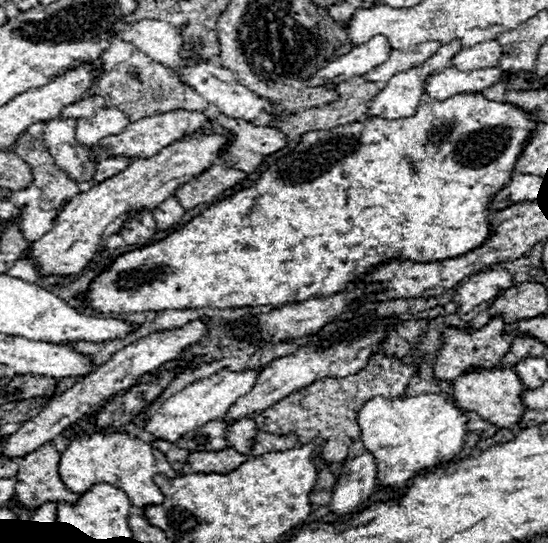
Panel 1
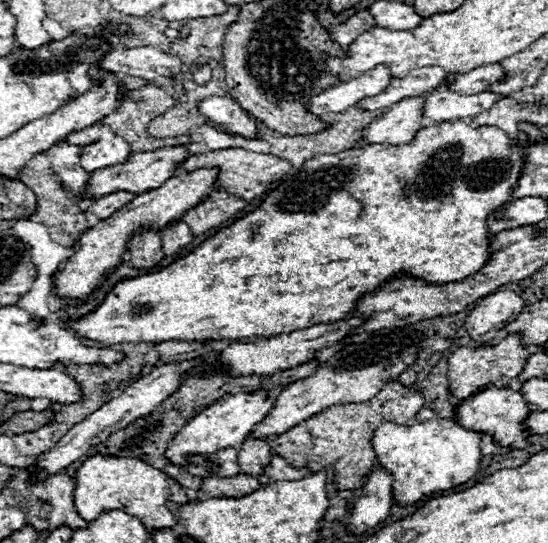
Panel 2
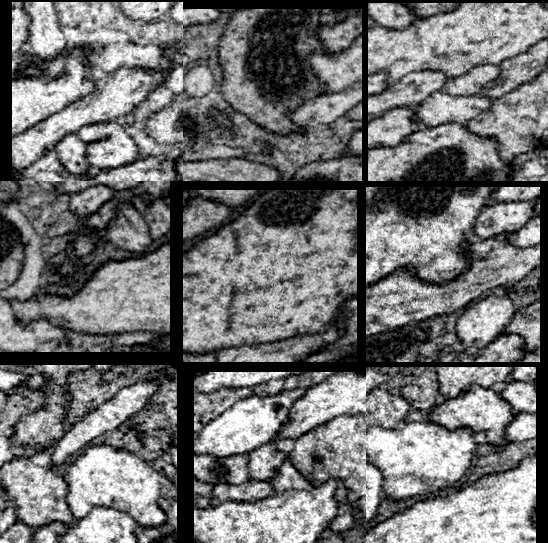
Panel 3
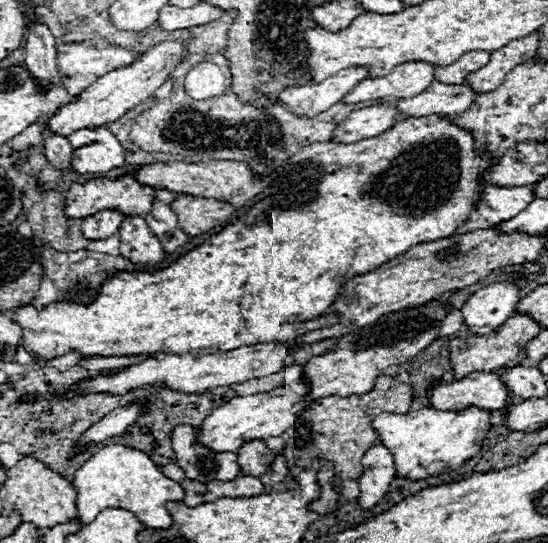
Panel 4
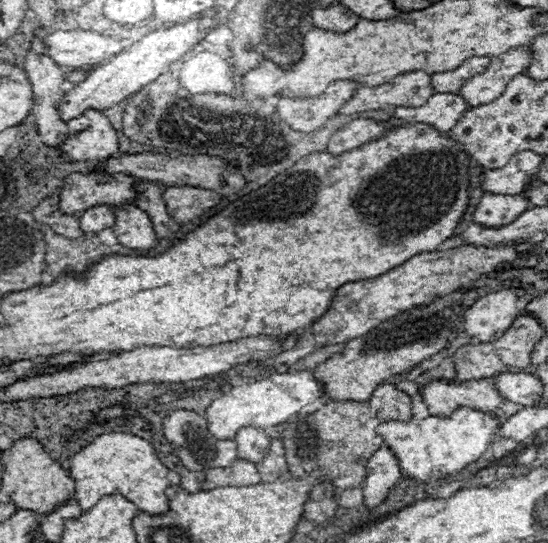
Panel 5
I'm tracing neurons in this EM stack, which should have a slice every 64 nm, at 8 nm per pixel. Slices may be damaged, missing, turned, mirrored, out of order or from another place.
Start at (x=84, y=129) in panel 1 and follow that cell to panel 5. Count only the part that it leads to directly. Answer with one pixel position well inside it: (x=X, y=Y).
(x=100, y=143)

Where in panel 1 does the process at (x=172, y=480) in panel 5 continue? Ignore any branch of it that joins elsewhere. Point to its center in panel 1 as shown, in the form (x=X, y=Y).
(x=117, y=459)

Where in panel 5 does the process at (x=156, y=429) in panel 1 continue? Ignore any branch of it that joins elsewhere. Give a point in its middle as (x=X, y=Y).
(x=266, y=404)

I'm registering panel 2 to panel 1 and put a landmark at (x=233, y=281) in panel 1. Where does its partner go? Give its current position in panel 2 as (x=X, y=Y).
(x=243, y=309)

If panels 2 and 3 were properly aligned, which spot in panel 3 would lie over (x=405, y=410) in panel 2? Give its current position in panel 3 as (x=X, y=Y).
(x=393, y=415)

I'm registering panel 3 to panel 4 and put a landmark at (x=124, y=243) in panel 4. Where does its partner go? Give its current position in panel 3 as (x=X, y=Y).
(x=109, y=223)

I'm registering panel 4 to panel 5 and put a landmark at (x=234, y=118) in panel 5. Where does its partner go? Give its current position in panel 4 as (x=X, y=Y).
(x=236, y=127)

